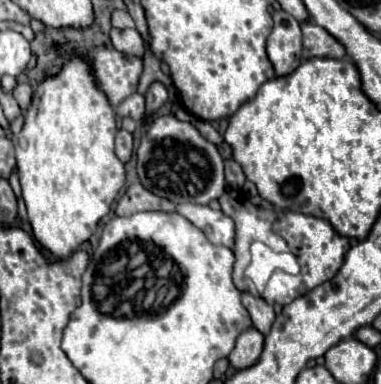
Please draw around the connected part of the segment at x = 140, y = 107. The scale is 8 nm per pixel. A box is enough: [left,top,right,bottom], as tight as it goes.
[115,93,145,121]

